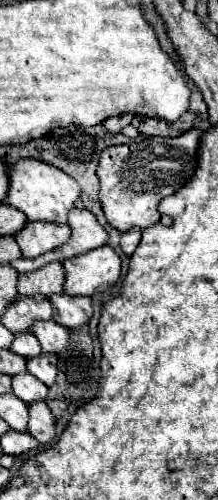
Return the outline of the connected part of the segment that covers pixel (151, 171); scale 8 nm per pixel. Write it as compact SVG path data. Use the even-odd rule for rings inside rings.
M190 130L176 138L142 138L122 146L110 146L102 152L98 164L100 178L100 204L106 212L106 220L118 232L128 232L130 228L150 228L158 222L170 224L168 216L158 212L158 202L176 190L180 190L192 176L196 168L196 150L202 130Z

